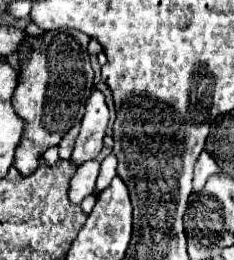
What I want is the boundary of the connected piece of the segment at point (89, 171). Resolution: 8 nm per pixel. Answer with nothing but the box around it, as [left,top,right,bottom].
[69,160,99,204]

